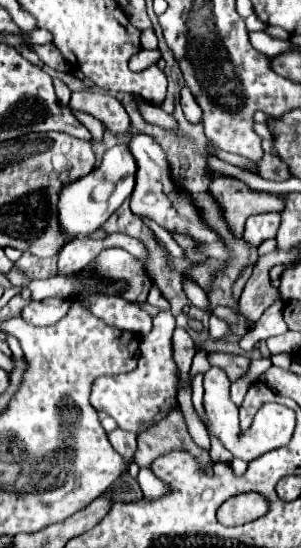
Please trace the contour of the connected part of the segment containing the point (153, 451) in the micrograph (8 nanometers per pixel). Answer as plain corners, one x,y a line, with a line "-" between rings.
171,412
155,428
139,434
139,448
135,452
135,462
141,468
149,468
155,458
159,458
161,454
167,454
169,450
189,450
189,454
193,454
193,458
197,458
197,464
203,468
205,474
213,472
211,466
215,462
203,448
199,448
191,440
181,412

